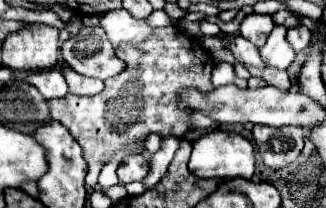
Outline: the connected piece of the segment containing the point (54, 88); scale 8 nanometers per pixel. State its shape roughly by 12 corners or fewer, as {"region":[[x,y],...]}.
{"region":[[59,70],[35,72],[27,78],[43,98],[63,98],[67,82]]}

